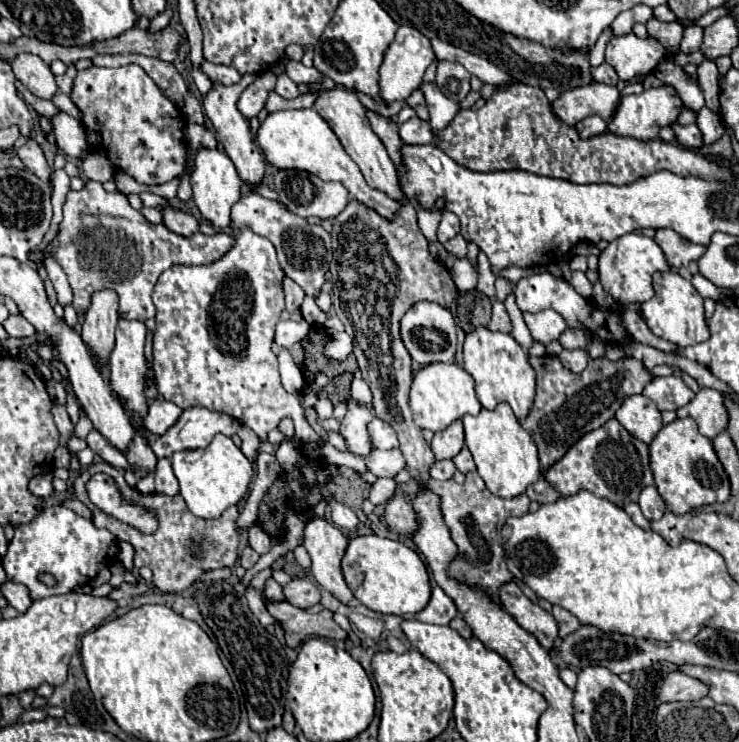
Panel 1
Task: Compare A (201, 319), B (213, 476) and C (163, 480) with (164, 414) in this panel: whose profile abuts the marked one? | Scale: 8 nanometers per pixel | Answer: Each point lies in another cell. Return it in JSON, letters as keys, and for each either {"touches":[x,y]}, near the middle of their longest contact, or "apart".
{"A":{"touches":[171,402]},"B":"apart","C":"apart"}

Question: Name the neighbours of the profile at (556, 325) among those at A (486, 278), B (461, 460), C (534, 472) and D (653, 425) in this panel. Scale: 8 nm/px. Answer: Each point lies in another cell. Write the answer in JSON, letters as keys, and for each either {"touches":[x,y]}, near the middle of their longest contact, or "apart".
{"A":"apart","B":"apart","C":"apart","D":"apart"}

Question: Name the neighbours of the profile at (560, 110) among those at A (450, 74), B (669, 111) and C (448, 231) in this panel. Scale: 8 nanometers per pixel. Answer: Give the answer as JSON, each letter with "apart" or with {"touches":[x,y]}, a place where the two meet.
{"A":"apart","B":{"touches":[614,110]},"C":"apart"}

